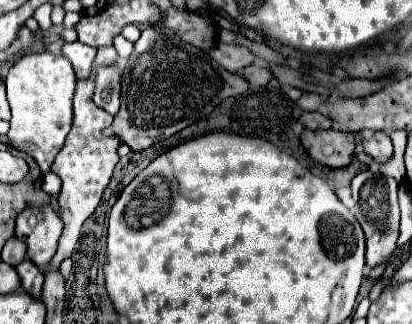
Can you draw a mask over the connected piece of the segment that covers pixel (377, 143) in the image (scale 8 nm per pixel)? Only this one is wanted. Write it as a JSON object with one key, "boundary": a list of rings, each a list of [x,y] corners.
{"boundary":[[[375,132],[371,140],[363,140],[363,150],[369,154],[377,164],[387,164],[393,156],[393,144],[387,132]]]}

